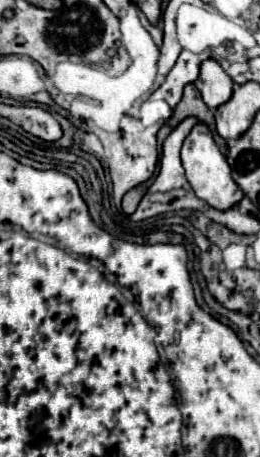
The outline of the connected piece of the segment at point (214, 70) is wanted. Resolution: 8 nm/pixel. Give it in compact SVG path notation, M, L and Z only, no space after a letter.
M213 59L201 63L201 97L209 109L217 109L233 95L233 81Z

